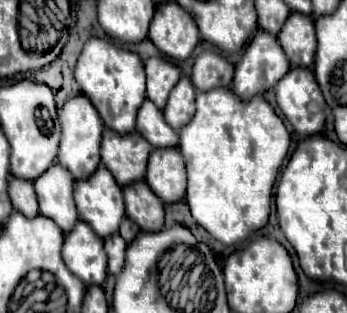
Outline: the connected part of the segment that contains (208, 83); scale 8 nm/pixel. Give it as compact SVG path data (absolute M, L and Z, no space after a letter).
M204 51L196 57L192 83L198 91L210 91L214 87L230 87L234 77L234 65L214 51Z

